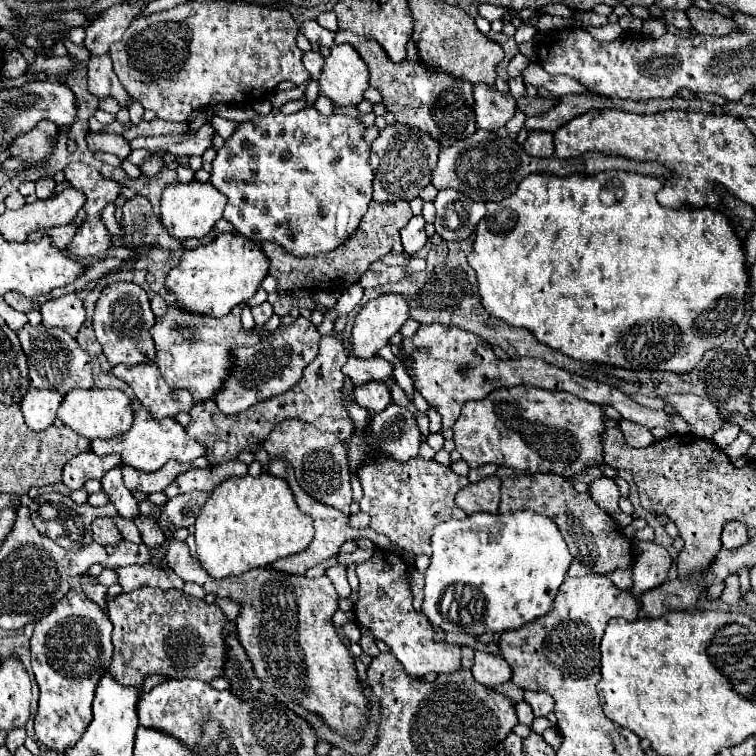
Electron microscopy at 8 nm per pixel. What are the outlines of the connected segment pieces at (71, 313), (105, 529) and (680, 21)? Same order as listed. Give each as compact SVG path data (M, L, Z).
M67 293L59 299L49 299L41 305L43 325L45 327L61 327L69 335L77 335L79 327L85 323L83 301L77 293Z
M111 517L95 519L91 531L93 531L93 539L101 545L117 545L121 541L121 533Z
M663 11L663 19L673 23L681 31L689 31L691 29L691 23L689 23L685 11Z

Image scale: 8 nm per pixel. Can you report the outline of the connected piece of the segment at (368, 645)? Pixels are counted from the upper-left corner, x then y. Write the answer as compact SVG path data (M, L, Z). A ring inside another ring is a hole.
M359 625L359 631L361 631L359 645L361 645L363 653L367 653L367 655L371 655L371 657L379 655L379 649L377 649L377 645L375 645L375 637L373 637L373 633L369 633L369 629L365 629L363 625Z

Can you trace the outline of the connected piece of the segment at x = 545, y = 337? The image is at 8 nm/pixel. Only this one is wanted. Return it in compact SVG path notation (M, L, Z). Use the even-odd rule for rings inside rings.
M601 171L593 175L573 173L565 177L553 177L551 173L533 173L519 183L519 189L503 201L487 203L487 213L475 229L475 245L469 253L469 265L477 273L479 295L483 307L497 319L503 319L511 327L529 329L541 343L559 349L561 353L589 363L607 363L625 369L661 369L673 373L689 373L707 349L723 345L733 337L735 327L745 315L745 299L749 291L749 273L745 265L743 239L737 237L733 221L721 209L693 209L691 205L679 205L675 209L663 207L657 201L663 181L651 175L627 173L627 171Z

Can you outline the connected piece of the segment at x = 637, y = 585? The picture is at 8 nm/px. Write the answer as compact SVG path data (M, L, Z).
M635 541L637 557L633 565L633 595L641 595L667 579L673 563L665 547L655 541Z

